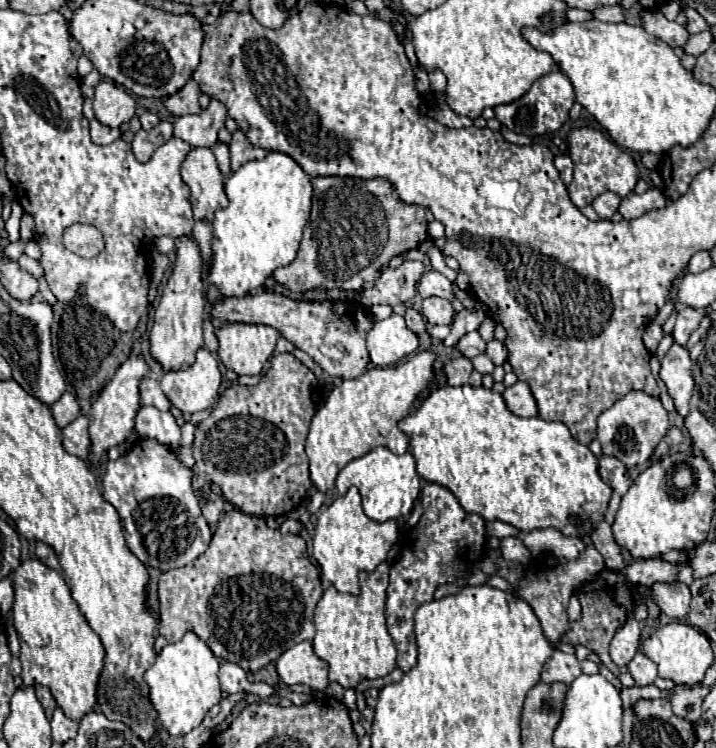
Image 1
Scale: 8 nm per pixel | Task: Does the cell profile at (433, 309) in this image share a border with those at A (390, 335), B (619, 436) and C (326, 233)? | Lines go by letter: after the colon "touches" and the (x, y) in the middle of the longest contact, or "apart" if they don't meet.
A: apart
B: apart
C: apart

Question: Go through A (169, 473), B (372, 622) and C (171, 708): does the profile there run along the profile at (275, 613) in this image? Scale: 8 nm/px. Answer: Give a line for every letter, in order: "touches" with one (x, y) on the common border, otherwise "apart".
A: touches (194, 559)
B: touches (314, 611)
C: touches (201, 639)

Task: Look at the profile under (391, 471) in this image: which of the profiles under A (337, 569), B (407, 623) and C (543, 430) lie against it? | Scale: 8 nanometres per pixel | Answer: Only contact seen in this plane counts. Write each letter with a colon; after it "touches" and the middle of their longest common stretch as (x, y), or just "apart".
A: touches (363, 508)
B: touches (420, 491)
C: touches (415, 465)

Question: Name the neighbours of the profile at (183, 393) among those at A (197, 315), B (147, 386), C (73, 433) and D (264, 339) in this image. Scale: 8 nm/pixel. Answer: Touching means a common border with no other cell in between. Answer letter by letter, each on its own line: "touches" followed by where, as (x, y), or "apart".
A: touches (188, 365)
B: touches (165, 394)
C: apart
D: touches (219, 361)

